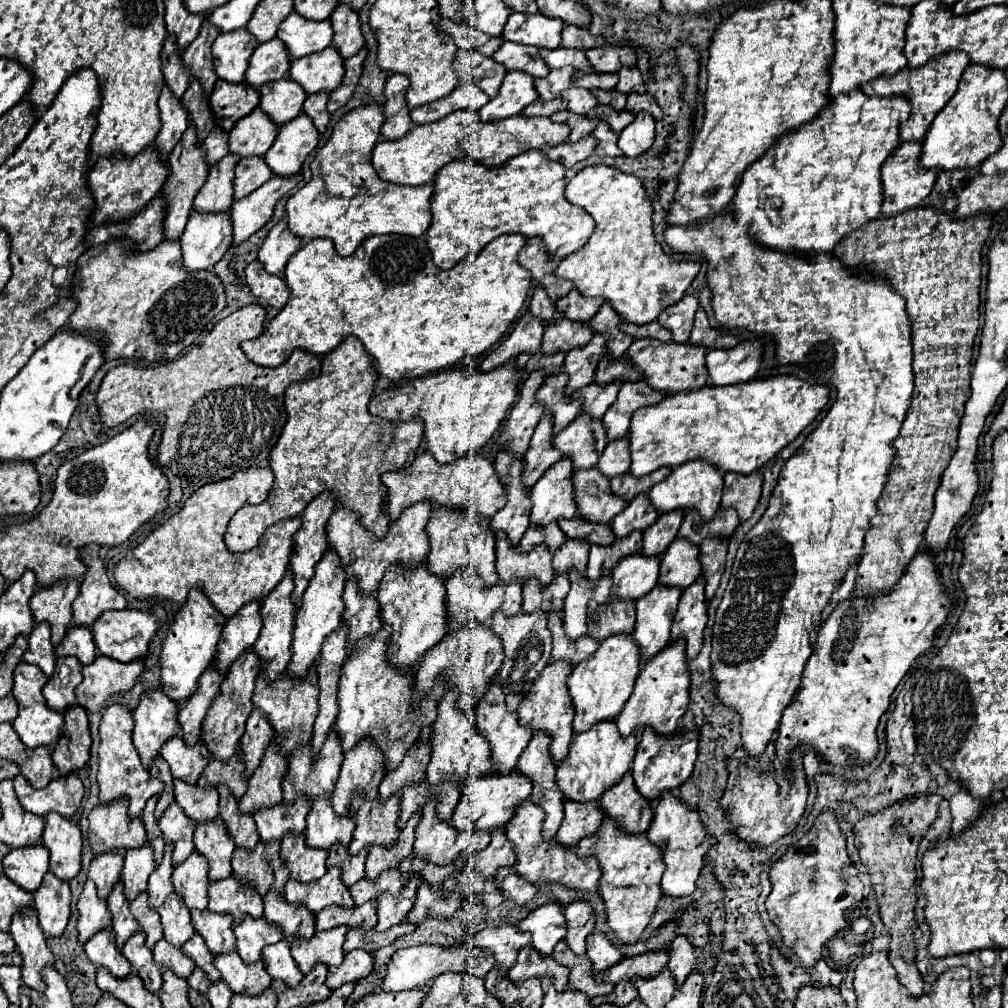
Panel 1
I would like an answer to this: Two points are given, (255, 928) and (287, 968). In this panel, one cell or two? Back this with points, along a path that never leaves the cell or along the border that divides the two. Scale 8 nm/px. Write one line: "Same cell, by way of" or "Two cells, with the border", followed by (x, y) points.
Two cells, with the border (262, 960), (262, 952), (265, 947), (268, 947), (269, 945), (274, 945), (275, 943), (279, 943), (279, 941), (283, 940)

